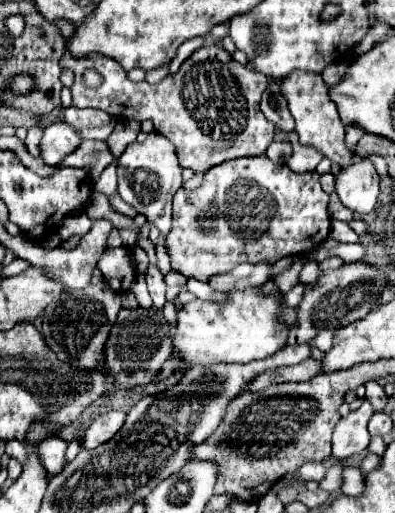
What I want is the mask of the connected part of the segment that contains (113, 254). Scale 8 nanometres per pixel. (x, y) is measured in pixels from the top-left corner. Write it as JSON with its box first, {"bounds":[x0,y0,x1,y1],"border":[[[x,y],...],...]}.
{"bounds":[98,247,136,293],"border":[[[116,247],[110,249],[102,255],[98,261],[98,269],[102,271],[104,279],[116,293],[126,293],[130,291],[134,279],[136,279],[136,269],[132,265],[132,255],[128,247]]]}

